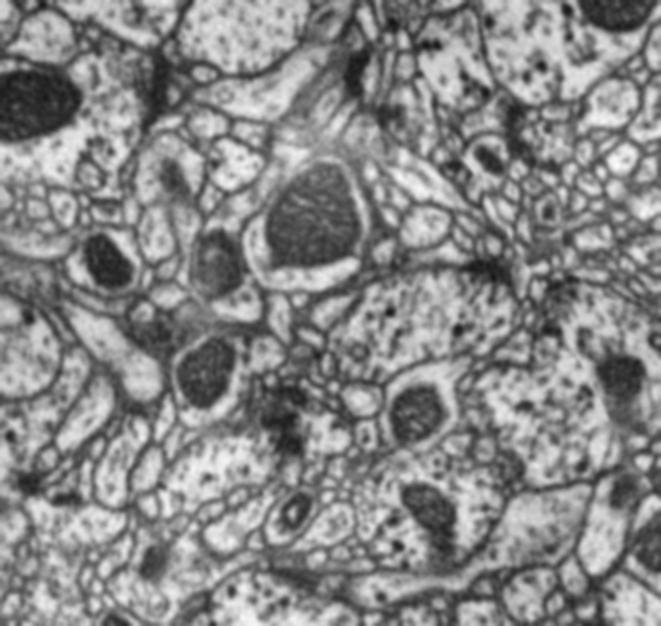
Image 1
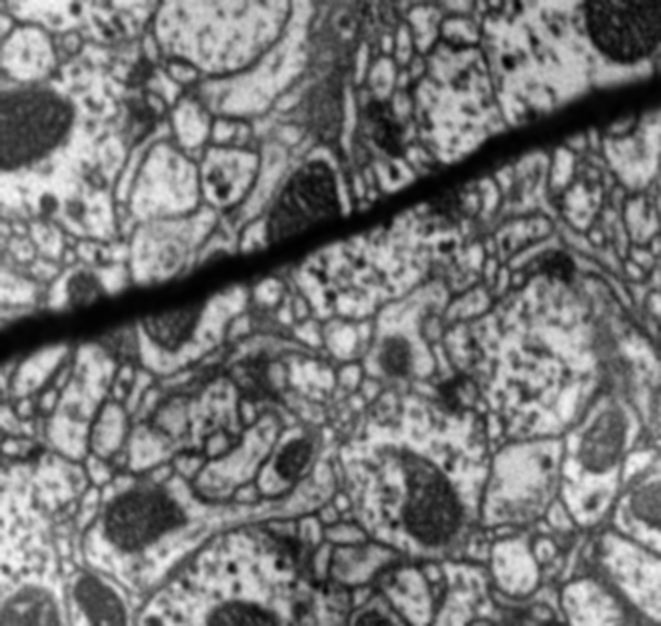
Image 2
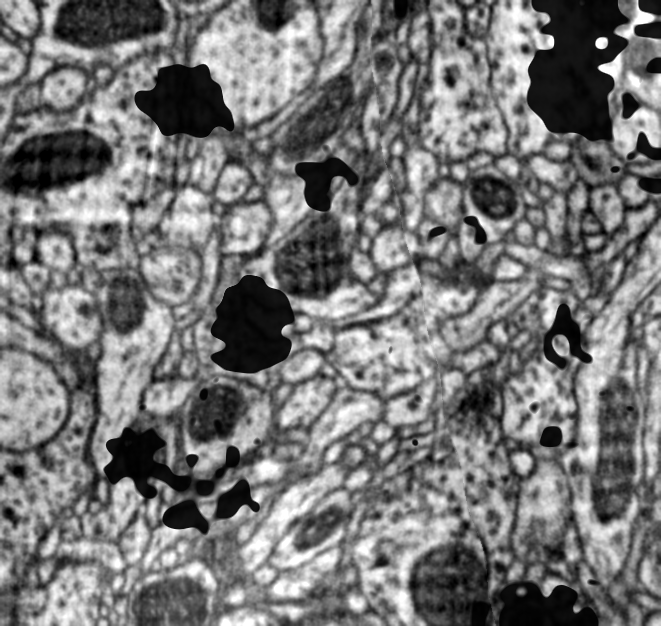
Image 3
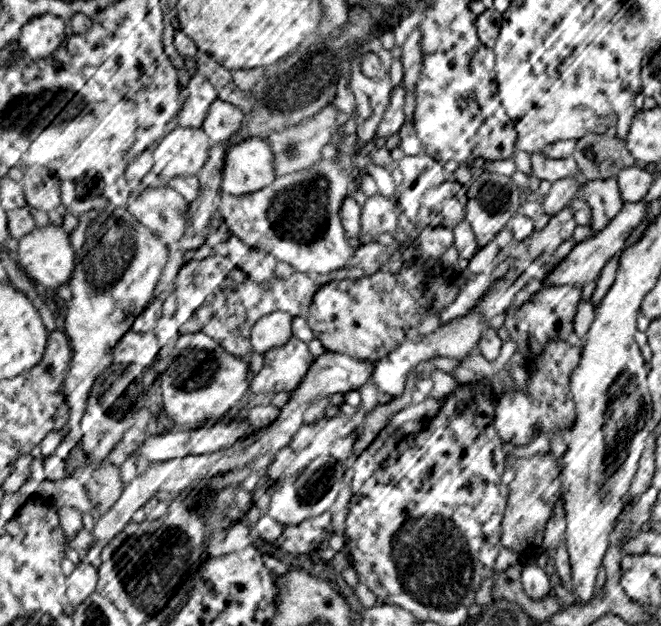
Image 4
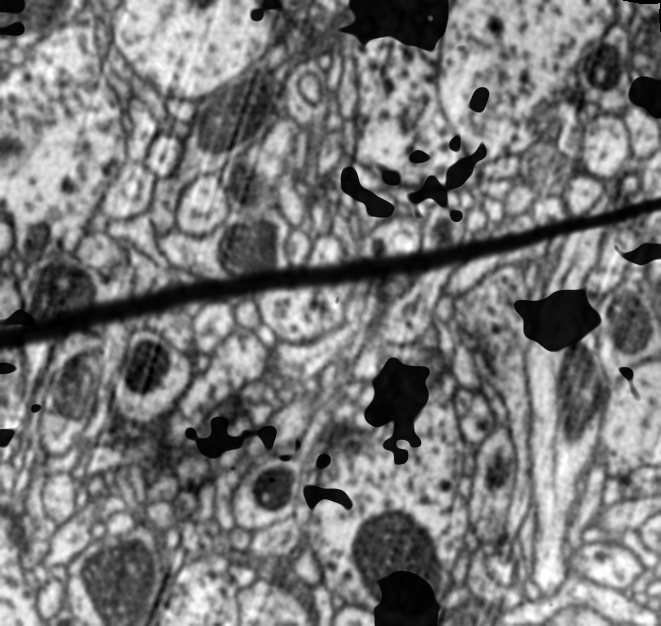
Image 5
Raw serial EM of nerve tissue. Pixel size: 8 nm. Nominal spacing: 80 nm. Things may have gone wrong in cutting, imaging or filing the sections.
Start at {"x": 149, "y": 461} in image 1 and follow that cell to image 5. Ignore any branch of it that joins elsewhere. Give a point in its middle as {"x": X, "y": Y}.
{"x": 60, "y": 497}

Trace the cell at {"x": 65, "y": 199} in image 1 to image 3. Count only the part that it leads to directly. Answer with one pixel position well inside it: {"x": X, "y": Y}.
{"x": 55, "y": 250}

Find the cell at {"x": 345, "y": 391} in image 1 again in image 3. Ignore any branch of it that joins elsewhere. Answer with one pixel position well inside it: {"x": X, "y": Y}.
{"x": 409, "y": 410}

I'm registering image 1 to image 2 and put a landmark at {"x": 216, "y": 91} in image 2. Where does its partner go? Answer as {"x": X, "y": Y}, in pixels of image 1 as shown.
{"x": 237, "y": 90}

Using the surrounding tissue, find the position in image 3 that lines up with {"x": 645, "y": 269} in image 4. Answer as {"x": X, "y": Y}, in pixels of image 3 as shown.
{"x": 648, "y": 274}

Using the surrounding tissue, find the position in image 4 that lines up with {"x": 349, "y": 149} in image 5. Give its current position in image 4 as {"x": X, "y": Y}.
{"x": 405, "y": 121}

